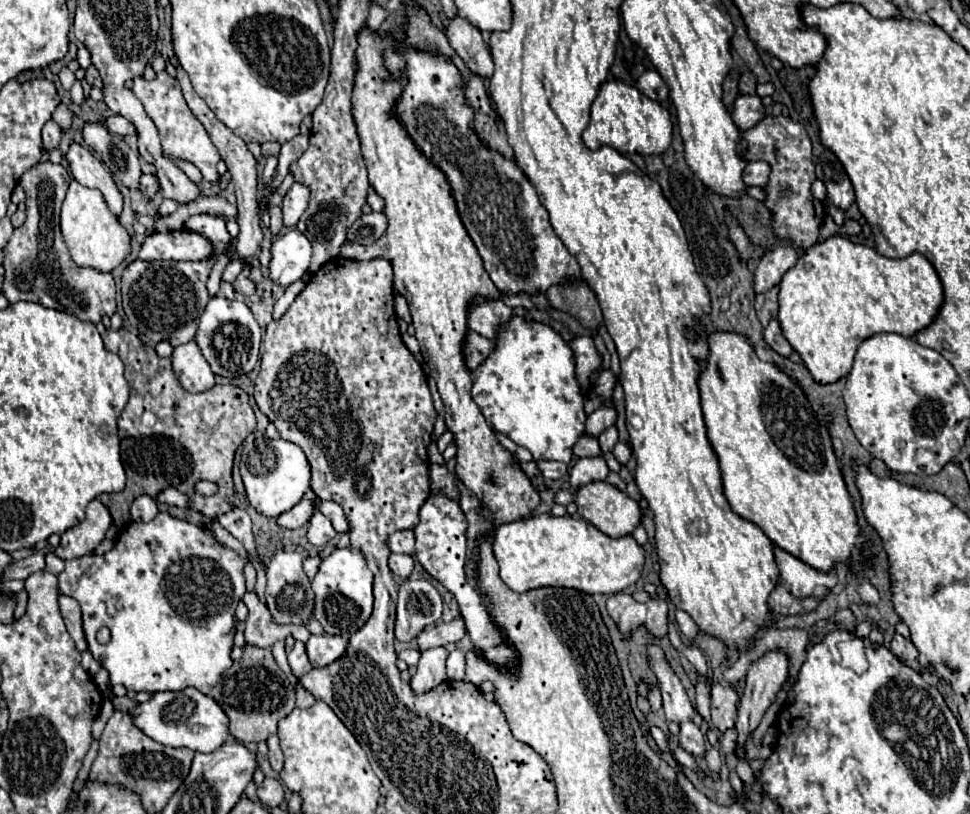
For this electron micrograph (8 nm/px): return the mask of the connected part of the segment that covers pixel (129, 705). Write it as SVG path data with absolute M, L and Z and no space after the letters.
M128 696L124 697L115 697L112 701L114 708L116 710L120 710L123 712L131 712L137 705L139 705L137 702L135 702L132 698Z

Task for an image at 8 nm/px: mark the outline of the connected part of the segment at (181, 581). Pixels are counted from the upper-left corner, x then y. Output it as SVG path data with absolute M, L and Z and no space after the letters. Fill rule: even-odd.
M157 513L157 517L153 521L147 523L131 523L119 537L117 537L117 545L107 551L105 555L85 555L79 559L71 559L65 561L65 569L63 573L59 573L59 591L67 597L73 597L79 601L81 611L83 611L83 629L85 629L85 639L89 645L89 651L93 655L93 659L97 659L97 663L101 667L105 667L109 671L109 681L111 685L123 685L127 691L147 691L147 693L157 693L157 691L179 691L185 687L195 687L201 693L209 695L209 691L219 683L219 677L223 675L223 671L227 671L233 665L231 659L231 649L233 649L233 633L235 633L235 609L237 603L243 599L245 595L245 575L243 575L243 567L245 561L239 557L237 551L221 545L215 541L215 535L211 529L207 527L197 527L191 525L187 521L175 519L169 513ZM115 599L115 613L109 615L107 613L107 601ZM101 627L109 627L111 631L111 641L107 645L99 645L95 635Z

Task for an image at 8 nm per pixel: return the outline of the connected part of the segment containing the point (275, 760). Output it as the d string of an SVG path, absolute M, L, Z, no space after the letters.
M277 735L269 737L269 739L267 739L267 745L269 745L269 763L271 763L271 767L273 767L277 773L281 773L281 769L283 769L283 753L281 753L281 749L279 749L279 739L277 739Z

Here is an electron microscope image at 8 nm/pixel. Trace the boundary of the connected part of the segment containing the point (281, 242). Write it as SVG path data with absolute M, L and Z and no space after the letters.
M291 229L285 235L281 235L271 247L269 279L279 287L289 287L291 283L299 281L305 275L309 259L311 259L309 239L297 229Z

